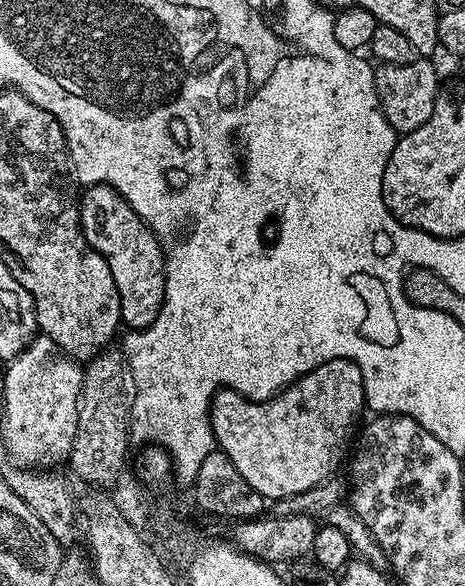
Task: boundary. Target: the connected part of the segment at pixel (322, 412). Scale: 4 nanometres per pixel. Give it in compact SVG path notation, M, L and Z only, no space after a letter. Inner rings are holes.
M330 359L264 403L253 403L246 397L233 397L232 392L226 389L216 391L209 404L209 430L215 434L218 450L224 451L229 461L233 461L237 473L241 473L241 477L245 477L245 481L249 481L249 485L253 485L264 500L276 501L313 489L338 472L335 470L339 462L348 458L349 448L356 438L362 411L365 411L365 404L361 369L348 359Z

